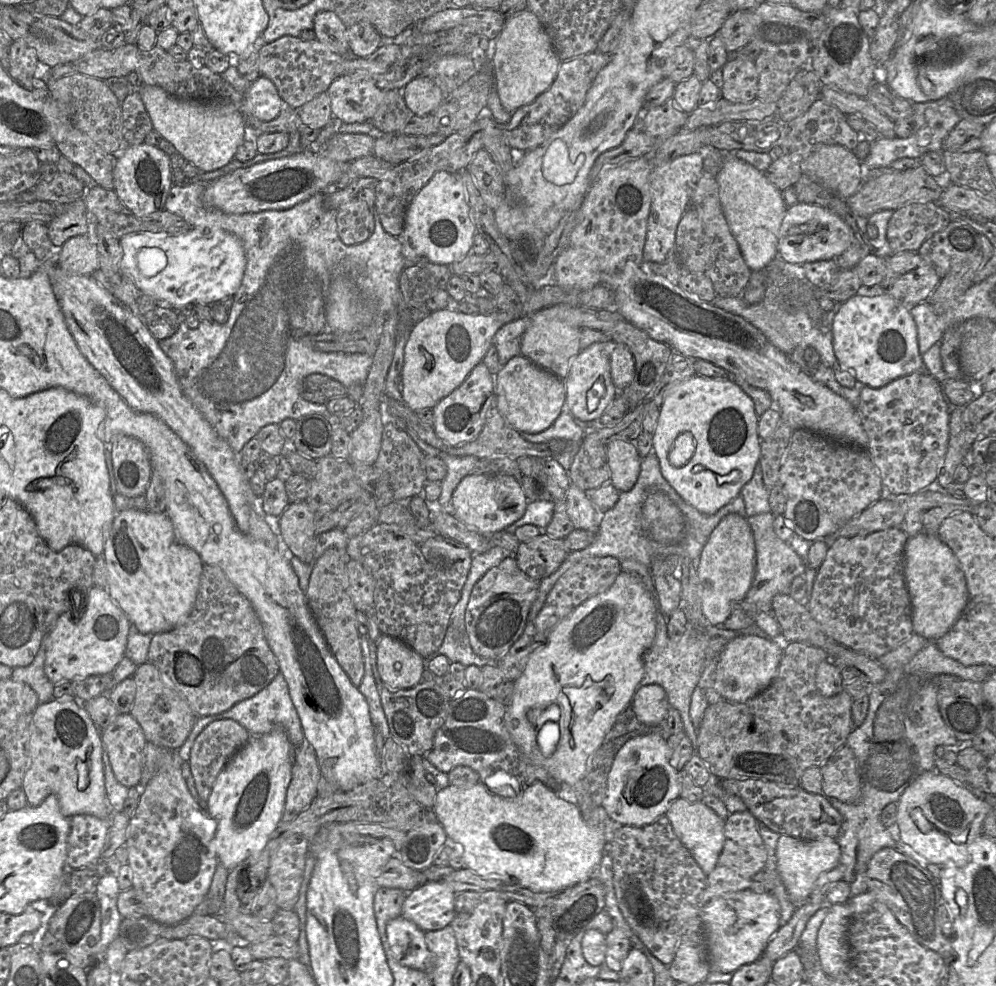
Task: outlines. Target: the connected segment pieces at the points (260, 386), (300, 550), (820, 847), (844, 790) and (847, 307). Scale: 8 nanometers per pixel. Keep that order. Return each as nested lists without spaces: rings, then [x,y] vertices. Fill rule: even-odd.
[[[356,177],[343,189],[326,189],[286,210],[244,214],[228,214],[208,207],[202,196],[209,182],[189,182],[171,186],[164,210],[181,216],[193,228],[220,228],[234,234],[240,239],[246,256],[244,276],[234,295],[226,323],[201,321],[196,329],[191,329],[181,318],[180,325],[172,336],[158,341],[159,347],[173,363],[185,397],[236,454],[241,452],[250,439],[255,438],[261,428],[268,424],[279,425],[287,418],[297,421],[305,415],[316,413],[324,416],[331,426],[338,423],[338,416],[333,416],[325,404],[312,403],[302,398],[303,380],[307,375],[319,373],[339,381],[347,389],[347,395],[359,406],[373,356],[362,353],[322,352],[311,346],[311,336],[326,329],[326,298],[329,287],[336,278],[347,278],[353,283],[363,299],[363,304],[373,305],[374,317],[383,316],[386,321],[387,313],[397,309],[398,334],[385,379],[384,395],[389,399],[402,400],[402,394],[397,388],[397,379],[402,373],[404,349],[414,325],[411,325],[410,309],[400,293],[399,276],[407,264],[416,264],[425,267],[435,277],[438,287],[445,289],[452,272],[449,266],[443,264],[429,261],[407,262],[402,255],[399,238],[391,236],[383,229],[375,208],[372,211],[374,231],[367,240],[356,245],[345,245],[340,240],[336,224],[339,207],[357,197],[361,189],[374,189],[377,182],[378,179],[375,178]]]
[[[306,501],[290,503],[278,519],[280,534],[293,556],[313,564],[315,550],[314,512]]]
[[[781,835],[778,841],[778,870],[791,901],[796,908],[807,901],[821,873],[838,867],[841,850],[836,839],[824,837],[818,840],[803,840]]]
[[[846,744],[822,765],[823,793],[845,803],[856,802],[861,794],[861,778],[856,756]]]
[[[855,295],[839,304],[832,320],[832,342],[841,369],[852,373],[861,385],[880,388],[912,374],[929,374],[919,352],[917,327],[906,308],[889,295]]]

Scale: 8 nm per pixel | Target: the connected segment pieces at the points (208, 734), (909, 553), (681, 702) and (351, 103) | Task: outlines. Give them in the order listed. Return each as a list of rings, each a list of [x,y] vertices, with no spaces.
[[[231,719],[213,721],[198,735],[191,748],[188,762],[201,800],[207,801],[218,775],[249,738],[250,733],[238,722]]]
[[[936,534],[909,537],[904,551],[904,576],[912,607],[914,633],[928,641],[943,637],[968,602],[966,579],[953,551]]]
[[[659,609],[657,610],[656,634],[651,647],[645,655],[645,674],[640,681],[640,686],[658,684],[664,688],[670,706],[678,710],[681,715],[684,731],[694,746],[695,753],[697,748],[697,732],[690,717],[690,705],[693,691],[698,686],[702,671],[706,664],[714,658],[719,658],[722,650],[727,645],[727,643],[739,635],[758,635],[762,637],[768,637],[765,632],[763,632],[755,624],[739,631],[728,630],[724,628],[723,625],[708,625],[706,629],[696,629],[688,622],[688,620],[687,628],[683,634],[670,637],[667,633],[667,618]]]
[[[339,76],[326,92],[333,117],[342,123],[364,123],[372,119],[386,92],[375,84],[350,76]]]

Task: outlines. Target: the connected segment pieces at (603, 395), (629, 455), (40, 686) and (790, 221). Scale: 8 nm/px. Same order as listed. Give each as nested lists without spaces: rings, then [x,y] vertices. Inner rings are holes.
[[[596,342],[581,350],[570,365],[569,373],[564,379],[566,399],[570,413],[581,421],[598,421],[616,397],[617,390],[611,379],[610,353],[617,346],[608,342]]]
[[[614,440],[606,444],[610,482],[619,492],[626,492],[635,485],[642,458],[634,444],[625,440]]]
[[[44,635],[38,652],[26,667],[13,668],[11,678],[15,681],[29,685],[37,694],[39,704],[49,702],[53,699],[54,684],[50,682],[45,674],[46,646],[49,635]]]
[[[797,203],[788,207],[778,237],[778,257],[787,263],[803,265],[820,260],[834,260],[854,240],[850,226],[831,210]]]

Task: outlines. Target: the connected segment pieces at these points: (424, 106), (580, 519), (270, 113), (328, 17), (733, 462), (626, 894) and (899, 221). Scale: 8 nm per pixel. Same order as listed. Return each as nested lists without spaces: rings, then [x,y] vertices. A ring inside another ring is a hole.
[[[418,76],[404,86],[402,97],[413,115],[424,116],[438,108],[443,92],[428,76]]]
[[[571,484],[566,497],[567,513],[575,529],[596,534],[599,530],[600,512],[594,506],[587,492]]]
[[[265,76],[253,81],[244,94],[245,110],[261,122],[275,119],[284,103],[274,83]]]
[[[332,9],[320,11],[314,17],[316,39],[341,56],[349,55],[346,30],[347,27]]]
[[[694,375],[674,385],[660,407],[656,428],[653,432],[652,447],[660,471],[668,483],[684,499],[702,514],[711,515],[740,495],[743,486],[752,478],[759,463],[761,439],[758,435],[759,417],[753,400],[734,382]],[[683,432],[690,432],[695,440],[695,452],[681,467],[669,462],[669,452],[675,439]]]
[[[666,814],[646,826],[621,826],[611,841],[611,856],[615,893],[626,922],[648,950],[669,966],[675,957],[683,926],[688,920],[701,917],[707,875],[678,839]]]
[[[912,202],[893,211],[886,237],[892,253],[918,252],[922,243],[945,228],[951,218],[936,202]]]

